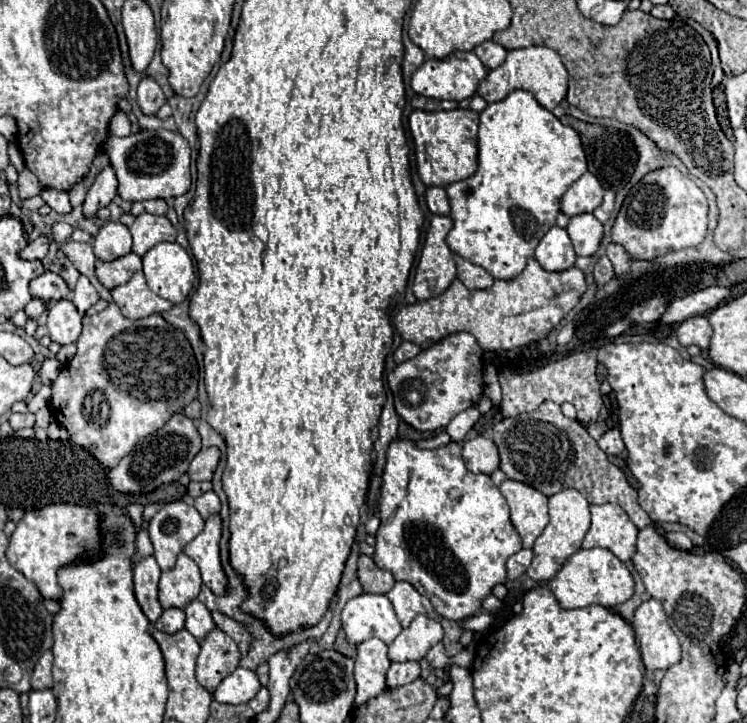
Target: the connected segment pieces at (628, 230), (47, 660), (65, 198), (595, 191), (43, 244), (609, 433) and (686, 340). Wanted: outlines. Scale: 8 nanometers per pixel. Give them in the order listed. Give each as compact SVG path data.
M677 167L647 173L625 197L611 229L611 239L621 243L631 257L657 259L669 251L699 245L707 235L707 199L703 191Z
M45 651L33 673L31 673L31 683L33 683L33 689L51 689L53 687L53 677L51 677L51 667L53 667L53 653L51 651Z
M45 187L41 191L41 197L43 201L57 213L69 213L71 211L71 205L69 205L69 195L67 191L57 191L53 187Z
M585 173L581 179L577 179L563 195L561 199L561 211L567 217L581 215L581 213L593 213L603 201L603 187L599 185L597 177L593 173Z
M39 237L39 239L31 241L19 255L21 255L21 259L27 259L27 261L43 259L47 255L47 247L49 247L49 239L47 237Z
M607 429L607 431L599 437L597 445L599 445L607 455L623 455L623 451L625 451L625 445L623 445L623 439L621 439L619 429Z
M705 315L689 317L677 329L677 339L679 339L681 345L685 345L685 347L697 345L703 351L709 349L711 335L713 335L713 327L709 325L709 321L707 321Z

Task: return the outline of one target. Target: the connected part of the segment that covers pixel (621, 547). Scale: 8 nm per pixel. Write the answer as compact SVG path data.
M591 505L591 529L583 539L583 549L603 547L617 559L629 561L635 555L637 533L639 529L619 505Z

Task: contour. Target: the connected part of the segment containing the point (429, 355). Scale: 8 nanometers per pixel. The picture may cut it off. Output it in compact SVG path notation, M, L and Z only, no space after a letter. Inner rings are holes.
M451 333L411 361L399 363L387 377L395 397L395 409L417 431L445 427L457 413L475 407L483 397L481 347L469 333Z

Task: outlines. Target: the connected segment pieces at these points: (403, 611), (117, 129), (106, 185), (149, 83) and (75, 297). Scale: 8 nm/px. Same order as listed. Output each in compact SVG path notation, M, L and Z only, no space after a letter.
M399 581L399 583L395 583L395 587L387 593L387 597L389 597L389 601L393 603L393 607L395 607L395 613L397 613L397 619L401 621L401 625L403 627L409 627L409 623L415 619L415 615L419 615L419 613L423 613L423 615L427 615L427 617L431 617L431 619L441 619L439 617L439 613L433 609L433 605L431 605L431 601L425 597L425 595L421 595L411 583L407 583L407 581Z
M117 111L115 117L109 123L109 133L117 135L117 137L127 137L131 135L131 123L127 119L127 115L123 111Z
M107 165L99 171L99 175L95 177L93 185L87 191L87 197L85 197L85 203L83 203L85 217L93 217L99 207L107 207L113 201L115 195L117 195L115 169L111 165Z
M151 77L141 79L137 89L137 105L141 107L143 115L155 115L163 103L165 103L165 95L155 83L155 79Z
M79 277L77 281L77 287L67 295L67 299L77 307L77 309L91 309L97 301L99 301L99 295L95 291L95 287L89 283L87 277Z

